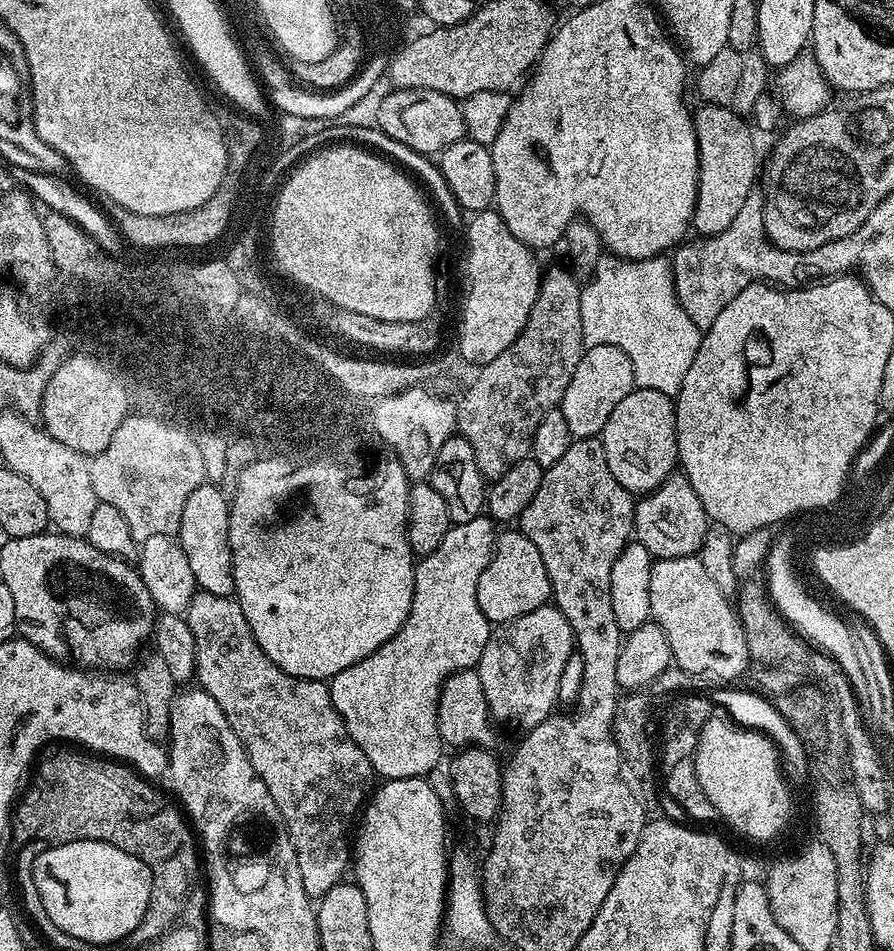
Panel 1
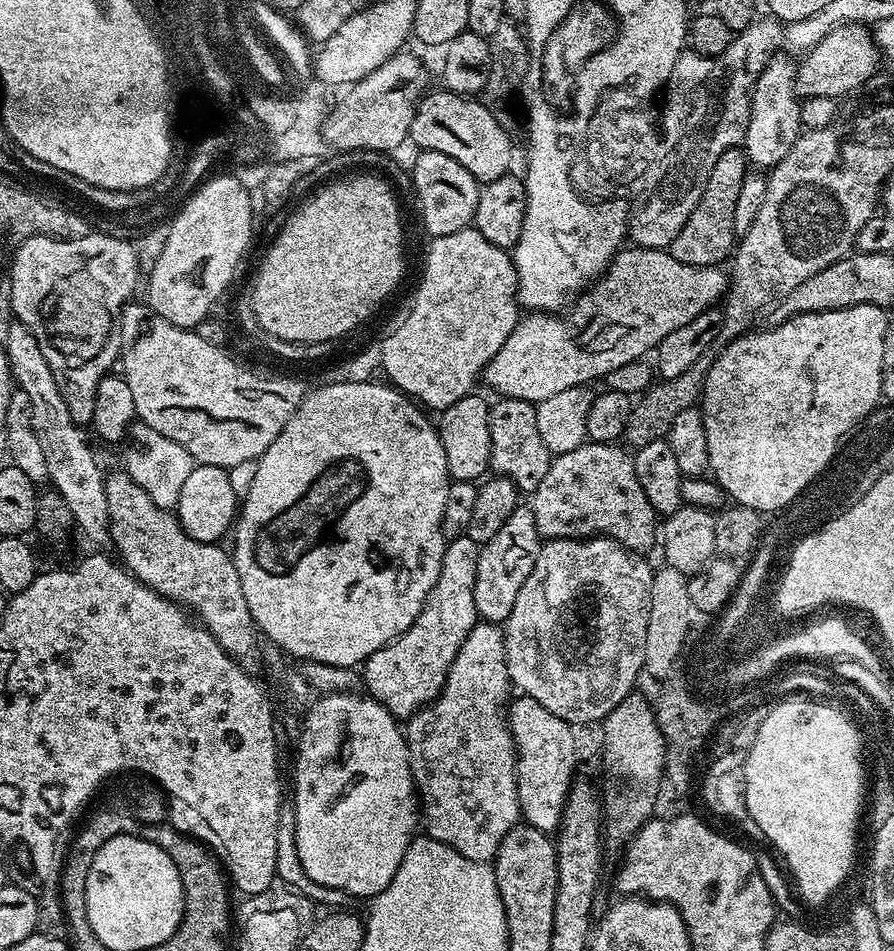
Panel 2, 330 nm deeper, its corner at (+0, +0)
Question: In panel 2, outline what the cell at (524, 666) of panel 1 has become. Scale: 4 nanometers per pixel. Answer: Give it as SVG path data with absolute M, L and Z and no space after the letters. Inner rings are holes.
M605 535L586 540L545 539L541 543L534 570L522 582L514 610L502 625L508 678L517 693L534 698L550 714L573 726L602 722L614 706L633 695L647 656L646 626L654 571L644 559L641 553L629 552Z

